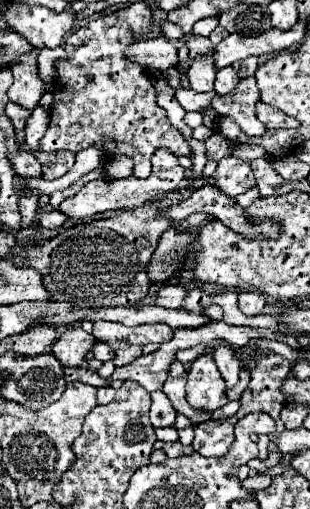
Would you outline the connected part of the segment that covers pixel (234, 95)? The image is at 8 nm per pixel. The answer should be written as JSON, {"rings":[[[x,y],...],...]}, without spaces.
{"rings":[[[243,78],[239,80],[237,88],[229,94],[215,94],[211,100],[211,106],[221,116],[231,117],[248,136],[261,136],[266,132],[264,124],[261,124],[255,116],[255,104],[259,100],[257,82],[255,78]]]}

